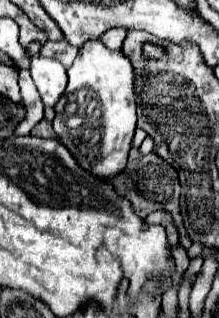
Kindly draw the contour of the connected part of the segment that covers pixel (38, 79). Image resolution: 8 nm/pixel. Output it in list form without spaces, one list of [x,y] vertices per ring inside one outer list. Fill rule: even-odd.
[[[33,57],[31,77],[39,89],[45,107],[55,107],[67,85],[67,71],[57,59]]]

